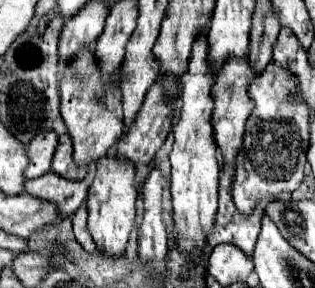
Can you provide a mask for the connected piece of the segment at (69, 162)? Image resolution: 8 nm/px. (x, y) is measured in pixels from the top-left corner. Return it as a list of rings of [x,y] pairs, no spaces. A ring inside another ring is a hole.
[[[70,134],[60,136],[60,144],[58,144],[58,150],[54,154],[54,162],[52,162],[52,172],[60,174],[68,180],[84,180],[90,174],[90,170],[78,170],[78,166],[74,166]]]

